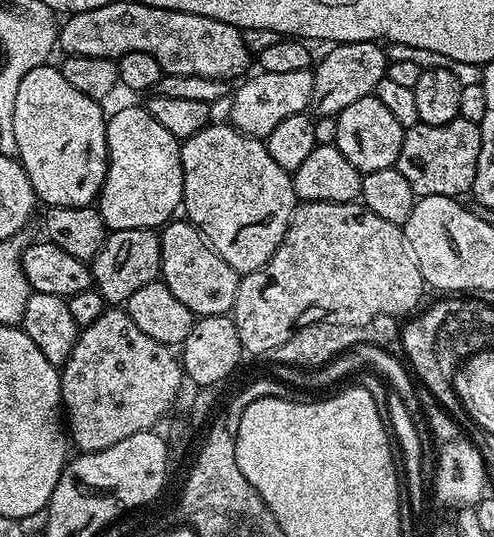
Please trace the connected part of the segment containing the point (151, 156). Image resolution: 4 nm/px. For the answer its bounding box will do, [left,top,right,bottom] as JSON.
[96,106,184,232]

